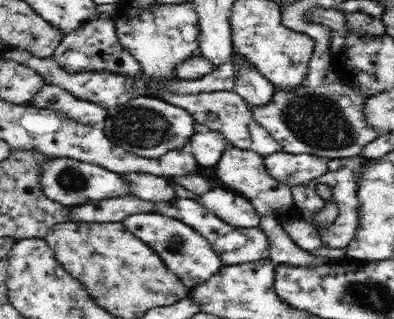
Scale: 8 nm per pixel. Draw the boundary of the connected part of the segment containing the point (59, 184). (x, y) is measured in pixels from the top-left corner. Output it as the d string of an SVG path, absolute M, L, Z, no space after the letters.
M71 157L48 159L46 167L43 168L43 175L40 177L40 188L50 199L69 207L84 205L90 201L112 199L112 197L130 193L130 185L128 181L124 181L122 174Z

